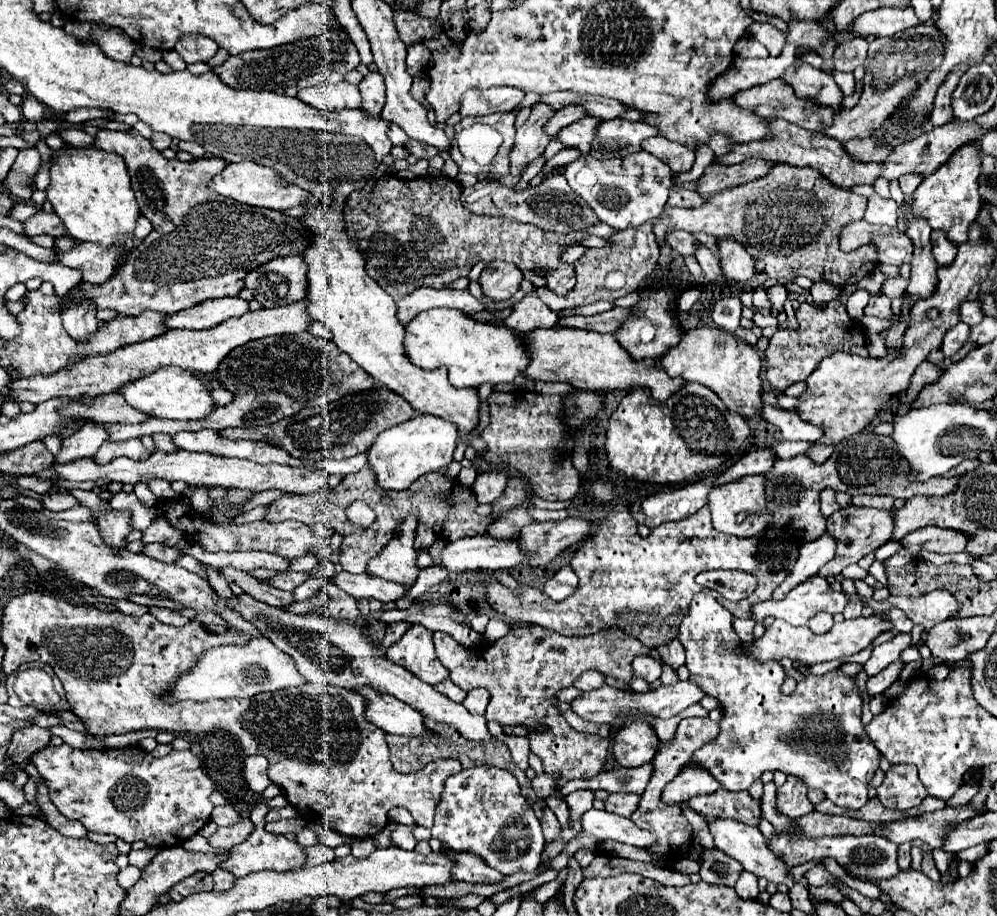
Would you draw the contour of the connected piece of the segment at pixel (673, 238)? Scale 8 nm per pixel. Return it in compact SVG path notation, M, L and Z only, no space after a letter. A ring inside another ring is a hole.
M669 232L665 234L665 244L679 254L695 254L695 238L689 232Z

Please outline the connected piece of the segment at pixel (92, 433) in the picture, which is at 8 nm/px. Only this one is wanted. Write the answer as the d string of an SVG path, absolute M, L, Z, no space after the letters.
M85 424L79 432L69 438L63 438L61 450L55 456L55 462L73 462L79 458L95 456L97 448L107 440L107 430L95 424Z

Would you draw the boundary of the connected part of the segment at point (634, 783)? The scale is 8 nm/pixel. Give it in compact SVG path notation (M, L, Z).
M645 764L639 768L615 768L615 770L603 770L595 778L589 780L577 780L567 782L567 786L561 788L561 798L567 798L575 790L607 790L613 792L627 792L627 794L643 794L649 778L653 776L653 764Z

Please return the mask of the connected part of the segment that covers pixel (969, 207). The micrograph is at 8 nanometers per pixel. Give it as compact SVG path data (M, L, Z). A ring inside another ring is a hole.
M973 144L963 146L957 150L949 162L945 162L941 168L937 168L931 176L927 176L921 186L913 194L913 216L923 218L929 222L931 230L945 232L951 242L963 244L967 240L967 230L975 222L979 210L981 210L981 196L977 192L981 172L981 160L979 160L979 148Z

